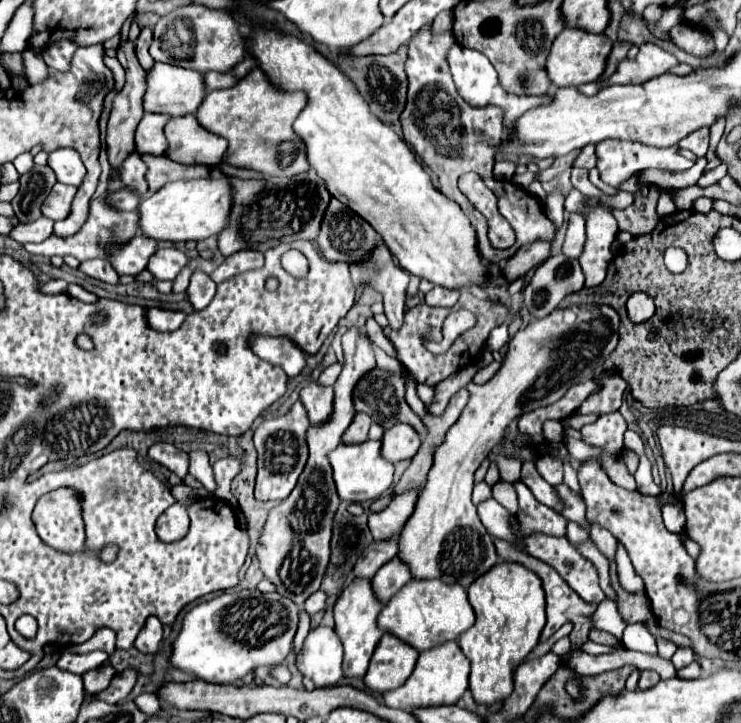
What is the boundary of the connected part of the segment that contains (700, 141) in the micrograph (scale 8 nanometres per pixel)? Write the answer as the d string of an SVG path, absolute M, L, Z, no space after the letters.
M703 127L693 134L689 134L685 140L679 142L681 148L687 148L691 150L695 156L705 156L707 154L710 142L710 129L708 127Z

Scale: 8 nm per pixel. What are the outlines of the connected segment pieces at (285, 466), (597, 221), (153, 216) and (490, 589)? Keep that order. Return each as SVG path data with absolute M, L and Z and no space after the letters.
M297 400L291 410L283 416L263 420L253 436L259 460L259 474L257 474L257 486L255 486L255 498L257 500L283 500L289 496L289 492L295 488L299 474L303 472L303 466L307 462L307 442L305 432L309 428L309 416L305 414L305 406Z
M601 207L585 208L583 214L587 218L587 242L585 242L583 254L579 256L579 264L581 264L583 274L585 274L585 288L595 288L595 286L599 286L605 280L607 266L609 266L609 262L613 258L611 244L613 244L613 240L619 234L619 226L617 226L615 216L609 214Z
M197 178L165 184L159 192L147 196L139 204L139 232L155 240L187 242L205 240L221 234L229 226L229 210L233 208L233 184L229 178Z
M501 562L469 586L469 602L475 610L475 624L461 634L459 646L471 662L469 690L473 700L483 706L503 702L513 692L513 674L517 666L537 646L545 626L545 594L541 580L521 564Z

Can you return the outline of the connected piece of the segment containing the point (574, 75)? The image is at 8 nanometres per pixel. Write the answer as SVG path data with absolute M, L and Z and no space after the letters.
M563 30L551 46L551 52L547 56L547 76L553 82L553 86L581 86L587 82L595 82L603 70L605 70L605 60L611 52L613 42L605 34L587 34L583 30Z

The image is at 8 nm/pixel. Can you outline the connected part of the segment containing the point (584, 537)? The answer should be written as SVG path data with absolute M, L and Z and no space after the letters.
M569 522L569 526L567 526L567 538L569 538L573 544L591 542L589 528L581 528L581 526L579 526L579 524L575 524L575 522Z

